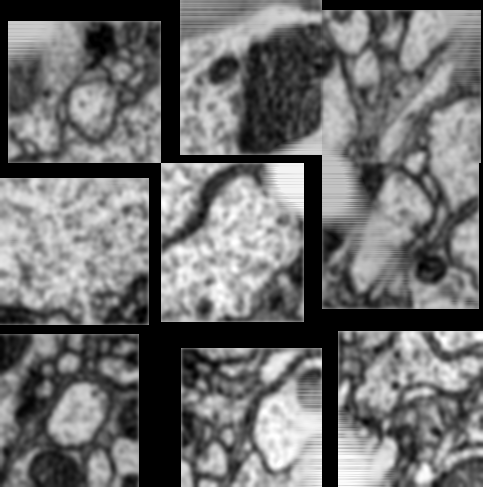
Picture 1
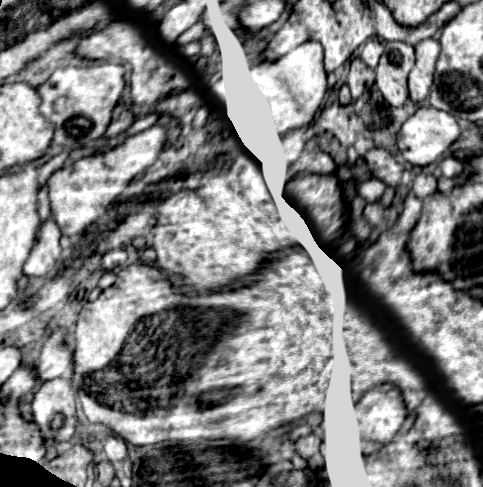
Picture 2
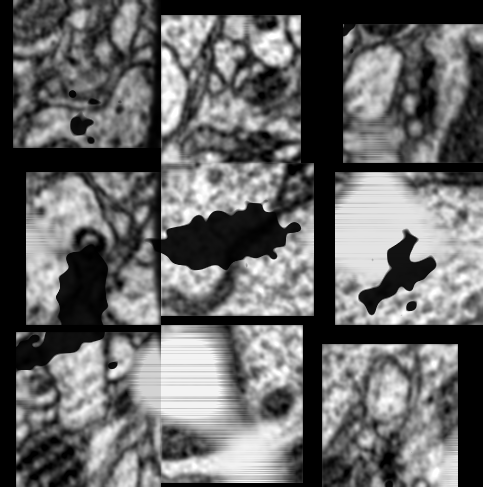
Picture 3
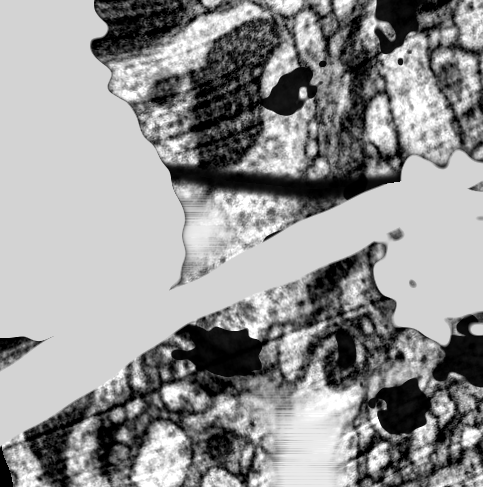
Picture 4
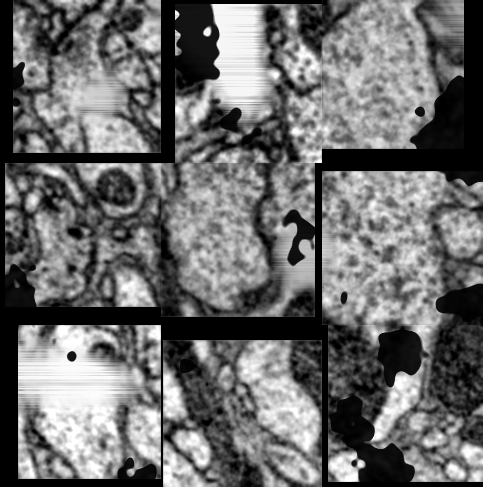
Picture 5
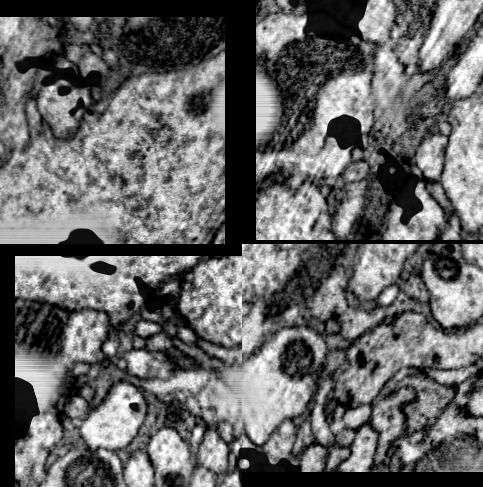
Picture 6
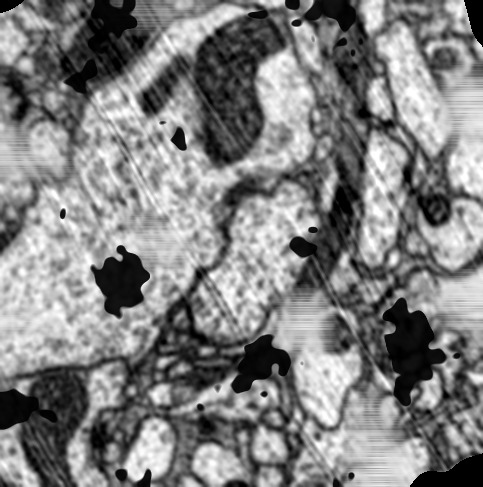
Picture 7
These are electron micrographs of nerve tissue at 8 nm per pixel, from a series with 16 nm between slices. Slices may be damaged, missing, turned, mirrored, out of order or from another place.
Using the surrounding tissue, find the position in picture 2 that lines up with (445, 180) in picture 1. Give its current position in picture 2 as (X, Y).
(26, 205)

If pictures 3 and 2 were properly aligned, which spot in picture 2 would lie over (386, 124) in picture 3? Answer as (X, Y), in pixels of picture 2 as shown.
(423, 171)

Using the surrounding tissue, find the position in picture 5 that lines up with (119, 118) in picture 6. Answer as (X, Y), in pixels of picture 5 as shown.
(425, 266)

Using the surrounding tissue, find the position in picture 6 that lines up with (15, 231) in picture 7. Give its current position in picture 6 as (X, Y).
(0, 166)

